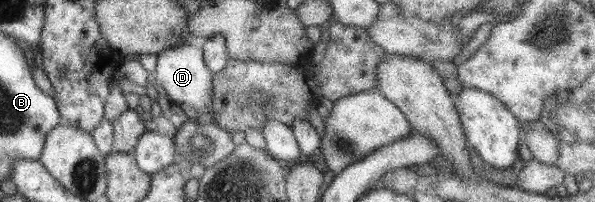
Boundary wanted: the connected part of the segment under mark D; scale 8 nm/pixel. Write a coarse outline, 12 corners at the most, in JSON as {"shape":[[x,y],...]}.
{"shape":[[202,48],[162,49],[151,78],[175,103],[209,109]]}

